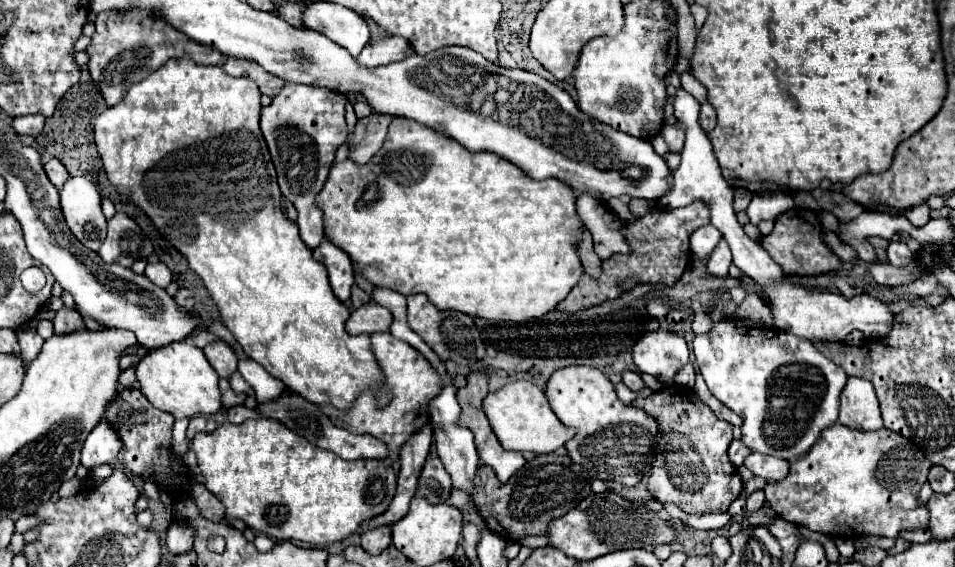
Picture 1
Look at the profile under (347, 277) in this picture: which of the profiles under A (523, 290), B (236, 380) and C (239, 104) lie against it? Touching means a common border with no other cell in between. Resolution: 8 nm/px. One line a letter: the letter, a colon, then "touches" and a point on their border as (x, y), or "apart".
A: touches (343, 251)
B: apart
C: touches (327, 277)

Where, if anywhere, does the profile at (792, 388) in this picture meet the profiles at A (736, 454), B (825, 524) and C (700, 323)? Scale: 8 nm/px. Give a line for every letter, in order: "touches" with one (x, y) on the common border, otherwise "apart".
A: touches (745, 445)
B: touches (814, 443)
C: touches (706, 331)

